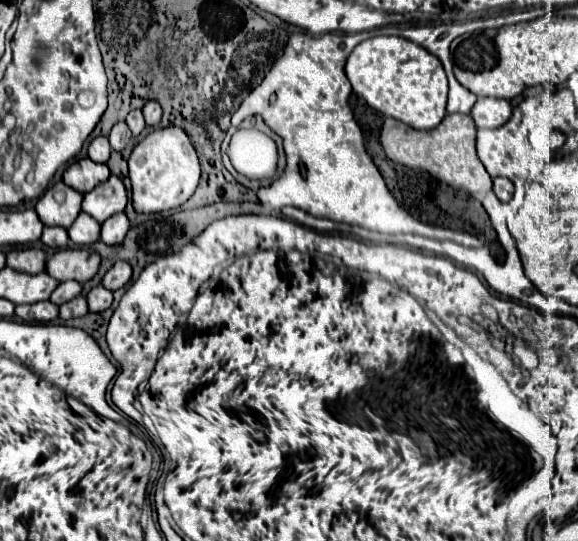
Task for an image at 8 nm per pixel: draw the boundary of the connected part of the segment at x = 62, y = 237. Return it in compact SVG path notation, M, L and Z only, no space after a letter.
M45 226L43 228L43 236L41 236L41 242L49 248L65 248L67 242L69 242L69 236L67 236L67 230L63 228L57 228L57 226Z

